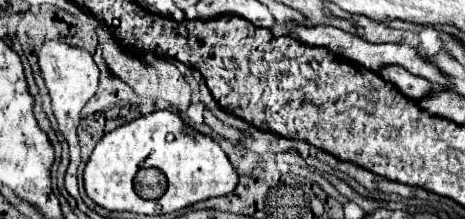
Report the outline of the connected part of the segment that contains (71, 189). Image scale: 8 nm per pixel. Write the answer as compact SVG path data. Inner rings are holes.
M46 41L38 51L38 67L40 67L42 79L46 83L46 89L50 93L50 99L52 99L52 111L58 121L58 129L70 145L70 165L68 165L66 177L64 177L64 185L66 185L66 191L76 199L76 203L80 203L82 197L76 189L78 187L76 169L80 165L80 145L78 145L78 137L76 137L76 127L80 123L82 107L98 89L98 65L94 63L92 55L84 49L72 47L62 41Z

